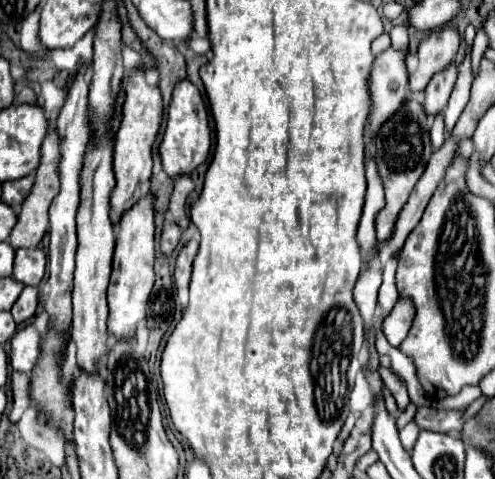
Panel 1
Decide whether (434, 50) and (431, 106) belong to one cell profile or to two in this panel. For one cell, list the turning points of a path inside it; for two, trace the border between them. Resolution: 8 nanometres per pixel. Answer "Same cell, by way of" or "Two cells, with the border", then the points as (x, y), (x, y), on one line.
Two cells, with the border (422, 93), (431, 81), (431, 78), (434, 78), (435, 74), (444, 70), (444, 67), (447, 67), (455, 60)

